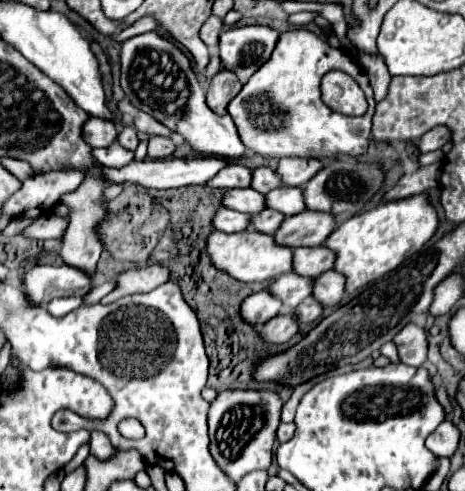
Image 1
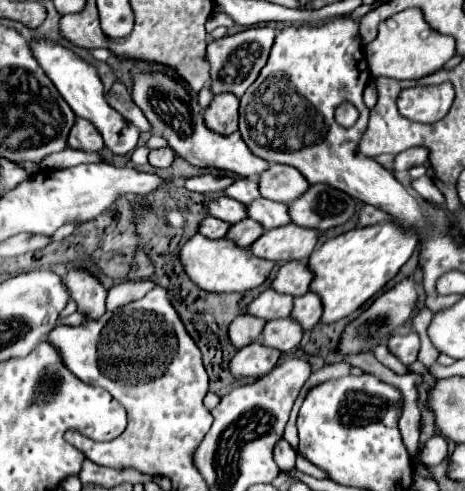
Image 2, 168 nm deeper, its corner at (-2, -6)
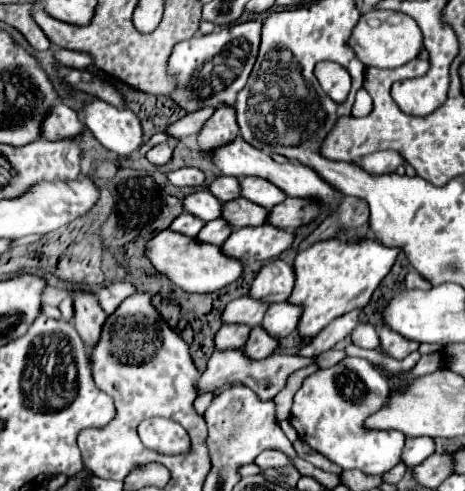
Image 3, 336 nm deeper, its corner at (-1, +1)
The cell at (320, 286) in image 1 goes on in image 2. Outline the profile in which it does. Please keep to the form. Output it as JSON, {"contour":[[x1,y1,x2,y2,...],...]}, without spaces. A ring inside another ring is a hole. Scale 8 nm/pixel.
{"contour":[[309,290,307,294,295,298,295,308,291,316,295,316,299,324,303,324,303,330,311,330,313,326,317,326,321,314,323,314,323,304,315,292]]}

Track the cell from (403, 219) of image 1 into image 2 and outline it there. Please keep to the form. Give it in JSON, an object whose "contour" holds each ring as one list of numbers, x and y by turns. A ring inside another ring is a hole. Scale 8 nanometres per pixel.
{"contour":[[389,220,383,224,353,228,331,240,327,240,319,250,309,256,309,266,315,272,311,290,317,292,323,300,323,318,321,322,337,322,351,312,355,312,363,302,377,294,411,258,419,244,419,236,397,222]]}

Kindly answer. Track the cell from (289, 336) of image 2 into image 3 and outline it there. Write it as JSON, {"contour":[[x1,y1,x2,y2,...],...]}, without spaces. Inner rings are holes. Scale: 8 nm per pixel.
{"contour":[[254,327,250,331,250,337,248,337,248,341,246,341,246,345,244,345,242,351,244,351,246,357,258,361,258,359,266,359,268,355,272,355,276,347,278,347,278,341,270,339,264,329]]}

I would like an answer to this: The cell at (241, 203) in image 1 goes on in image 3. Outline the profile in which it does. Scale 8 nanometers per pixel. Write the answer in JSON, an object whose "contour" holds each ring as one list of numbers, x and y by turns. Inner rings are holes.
{"contour":[[196,191,196,193,186,195,182,205,184,205,186,213,190,213,202,221,218,219,218,209,222,209,222,203,208,191]]}

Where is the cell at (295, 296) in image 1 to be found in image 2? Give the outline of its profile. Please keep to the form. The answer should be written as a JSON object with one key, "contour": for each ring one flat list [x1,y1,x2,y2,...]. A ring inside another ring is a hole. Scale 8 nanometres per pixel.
{"contour":[[265,290,261,292,247,308,253,316,265,318,265,320,275,320,279,316,289,316,293,310,293,296,291,294,281,294,275,290]]}

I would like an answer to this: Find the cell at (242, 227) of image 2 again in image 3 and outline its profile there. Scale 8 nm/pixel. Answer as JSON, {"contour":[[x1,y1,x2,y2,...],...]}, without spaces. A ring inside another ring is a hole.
{"contour":[[214,219,214,221,206,223,206,225,200,229,200,233,196,235,196,239,198,239,198,241,202,241,202,243,222,245,222,241,226,239,226,235,230,235,230,233,232,233,230,225,226,225,224,221]]}

